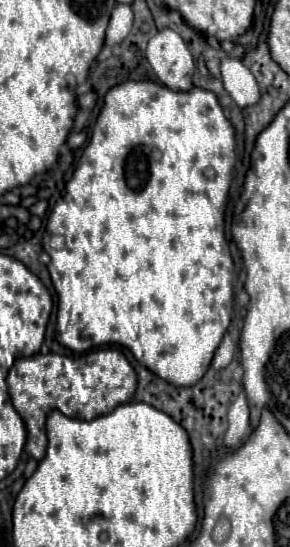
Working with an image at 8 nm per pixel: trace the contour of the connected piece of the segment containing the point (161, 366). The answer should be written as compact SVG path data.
M124 82L106 94L104 108L100 110L100 116L96 120L90 144L86 146L72 174L72 180L66 184L66 194L52 208L42 240L43 248L50 257L50 278L58 294L56 337L62 346L70 348L72 352L86 352L110 344L124 346L142 366L174 386L192 386L206 374L206 368L210 366L214 352L220 346L222 336L226 334L231 322L234 266L225 237L224 212L234 164L234 128L224 116L212 92L202 88L192 88L190 92L174 92L154 82Z

